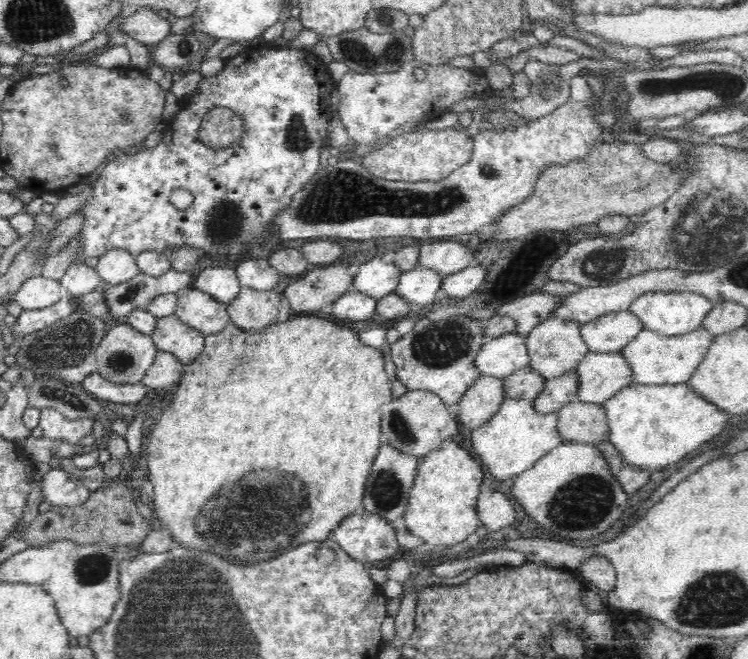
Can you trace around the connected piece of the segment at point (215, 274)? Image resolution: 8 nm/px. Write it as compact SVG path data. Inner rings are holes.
M211 265L202 268L195 283L195 289L206 292L216 301L228 304L239 296L241 288L235 270Z

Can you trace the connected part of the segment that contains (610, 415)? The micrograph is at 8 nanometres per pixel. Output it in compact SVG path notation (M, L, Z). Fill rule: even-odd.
M634 382L602 404L610 424L608 440L620 451L624 462L657 475L679 466L688 452L719 434L730 418L730 413L700 396L687 382L673 385Z

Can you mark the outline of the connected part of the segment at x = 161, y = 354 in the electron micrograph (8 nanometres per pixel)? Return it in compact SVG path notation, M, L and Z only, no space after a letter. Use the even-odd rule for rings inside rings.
M158 351L154 364L141 380L149 389L162 392L182 378L184 364L170 352Z

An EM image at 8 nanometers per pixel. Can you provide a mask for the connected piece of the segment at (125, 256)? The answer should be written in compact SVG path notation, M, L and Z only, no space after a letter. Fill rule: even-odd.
M112 248L99 257L95 267L101 281L108 285L120 285L140 273L137 257L123 248Z

